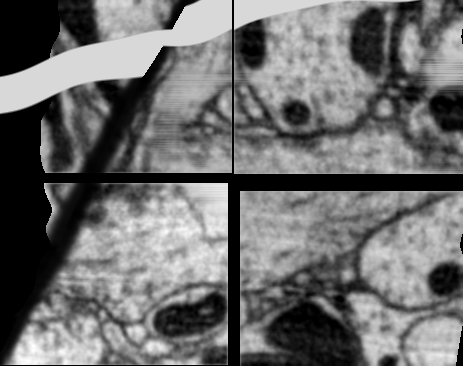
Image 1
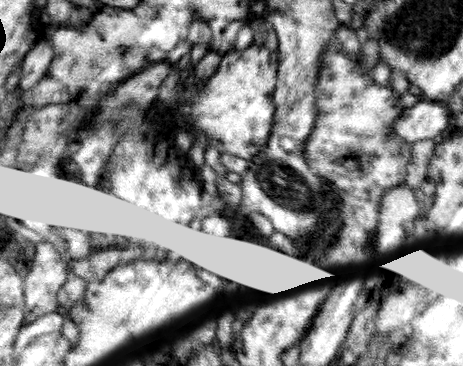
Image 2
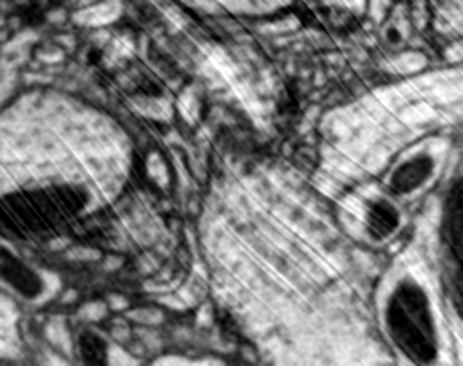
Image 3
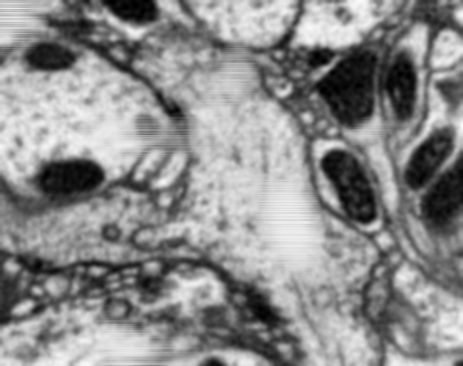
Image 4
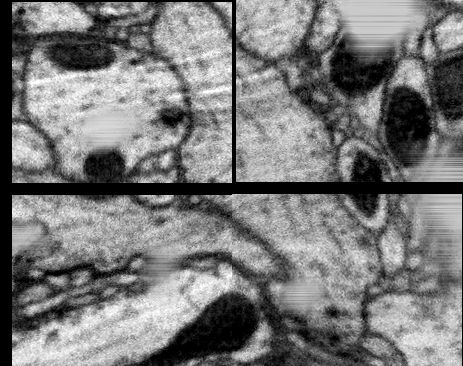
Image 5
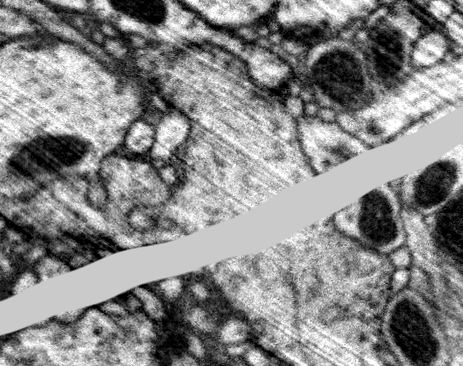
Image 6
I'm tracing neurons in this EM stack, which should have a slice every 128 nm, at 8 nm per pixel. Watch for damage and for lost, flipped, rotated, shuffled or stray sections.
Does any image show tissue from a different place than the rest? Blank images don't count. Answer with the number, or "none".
2

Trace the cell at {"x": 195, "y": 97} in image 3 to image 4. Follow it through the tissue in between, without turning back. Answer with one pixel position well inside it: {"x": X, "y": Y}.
{"x": 176, "y": 167}

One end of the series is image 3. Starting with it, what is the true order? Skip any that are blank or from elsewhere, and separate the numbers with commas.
3, 6, 4, 1, 5

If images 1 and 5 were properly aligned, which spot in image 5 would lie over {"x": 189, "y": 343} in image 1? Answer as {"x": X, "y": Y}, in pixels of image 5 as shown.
{"x": 390, "y": 174}

